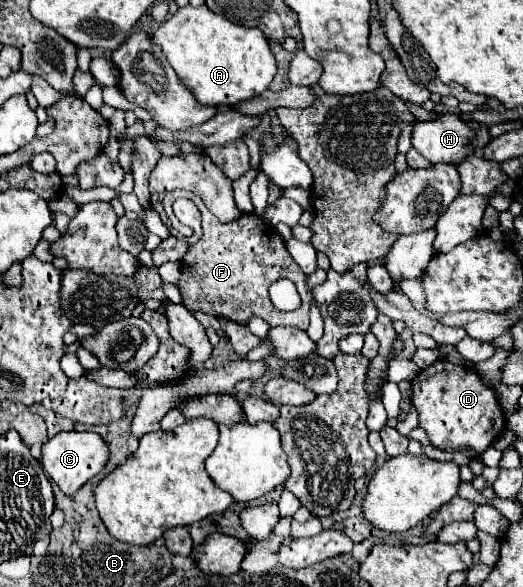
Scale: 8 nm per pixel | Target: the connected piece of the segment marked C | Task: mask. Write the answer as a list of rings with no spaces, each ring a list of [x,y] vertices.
[[[62,431],[42,445],[42,465],[48,477],[62,489],[62,493],[76,493],[86,481],[98,475],[110,459],[106,441],[94,431]]]

